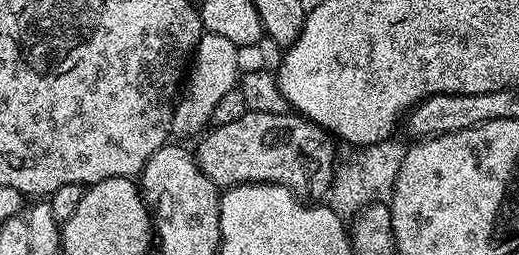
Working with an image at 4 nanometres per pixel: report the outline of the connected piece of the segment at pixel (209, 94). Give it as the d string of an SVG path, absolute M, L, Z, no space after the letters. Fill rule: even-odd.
M204 32L200 36L199 42L195 45L185 84L175 102L175 113L171 117L171 127L176 134L198 134L204 128L202 125L211 121L213 111L217 103L221 103L221 98L236 88L241 76L237 65L237 53L237 46L229 43L229 39L224 39L221 35Z

